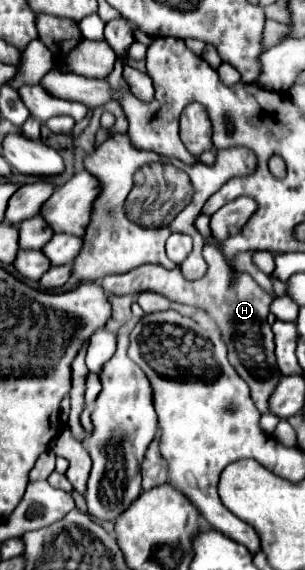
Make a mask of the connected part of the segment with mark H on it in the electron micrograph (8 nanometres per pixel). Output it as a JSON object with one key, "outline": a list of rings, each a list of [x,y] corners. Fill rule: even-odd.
{"outline":[[[207,244],[203,248],[203,256],[209,264],[209,270],[197,282],[185,280],[181,276],[179,268],[167,270],[157,264],[143,264],[127,274],[105,276],[101,286],[107,292],[117,294],[117,296],[139,294],[143,290],[155,290],[173,302],[203,308],[217,322],[217,326],[223,334],[223,342],[227,342],[227,348],[229,348],[229,360],[231,360],[233,368],[239,372],[239,376],[249,384],[251,398],[255,400],[255,406],[259,408],[261,414],[267,414],[269,412],[269,398],[279,382],[279,368],[275,364],[275,354],[273,354],[273,350],[275,350],[273,332],[269,330],[269,324],[267,324],[269,306],[273,302],[273,296],[269,296],[263,288],[259,288],[249,274],[239,276],[237,284],[231,286],[229,278],[231,278],[233,270],[225,264],[221,252],[215,246]]]}

